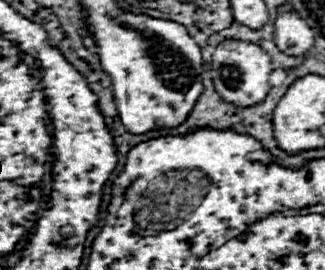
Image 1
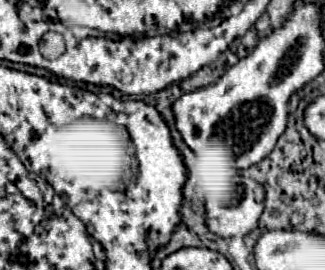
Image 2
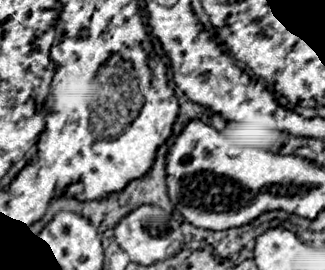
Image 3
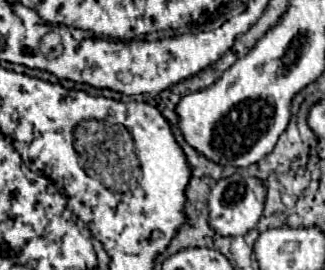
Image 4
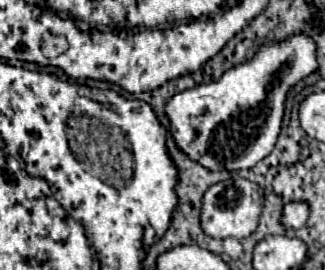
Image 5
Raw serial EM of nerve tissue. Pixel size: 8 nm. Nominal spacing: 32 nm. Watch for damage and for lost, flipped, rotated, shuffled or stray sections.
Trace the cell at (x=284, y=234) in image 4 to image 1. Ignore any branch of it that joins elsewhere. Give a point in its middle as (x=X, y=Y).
(x=293, y=35)

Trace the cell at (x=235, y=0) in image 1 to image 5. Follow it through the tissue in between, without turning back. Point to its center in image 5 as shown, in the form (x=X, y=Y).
(x=294, y=216)

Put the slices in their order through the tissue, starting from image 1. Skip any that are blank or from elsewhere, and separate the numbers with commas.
1, 5, 3, 2, 4

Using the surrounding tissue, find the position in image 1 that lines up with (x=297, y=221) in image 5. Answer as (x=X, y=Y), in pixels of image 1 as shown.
(x=256, y=6)

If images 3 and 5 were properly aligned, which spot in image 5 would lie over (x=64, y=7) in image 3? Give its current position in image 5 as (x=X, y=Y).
(x=1, y=134)

